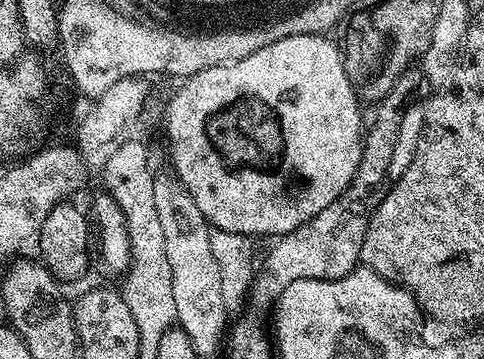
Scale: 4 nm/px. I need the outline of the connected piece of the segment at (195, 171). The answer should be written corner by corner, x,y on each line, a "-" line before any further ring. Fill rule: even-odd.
324,34
301,35
273,41
270,46
262,46
262,50
241,60
195,72
193,76
187,77
181,83
184,85
173,94
172,101
164,112
168,140
172,143
172,164
180,175
176,175
179,183
194,198
194,202
213,229
251,238
279,238
285,232
292,232
310,218
314,218
314,214
326,210
326,206
333,204
348,189
348,183
354,178
364,154
359,116
362,104
344,69
341,49
339,52
326,37
328,36
-
270,108
276,108
280,144
286,148
288,160
284,162
284,170
308,170
308,194
304,194
302,198
302,208
282,208
278,190
276,198
270,198
270,202
260,202
258,206
246,206
244,200
244,168
248,144
246,140
256,138
256,116
260,120
262,110
264,124
270,124

